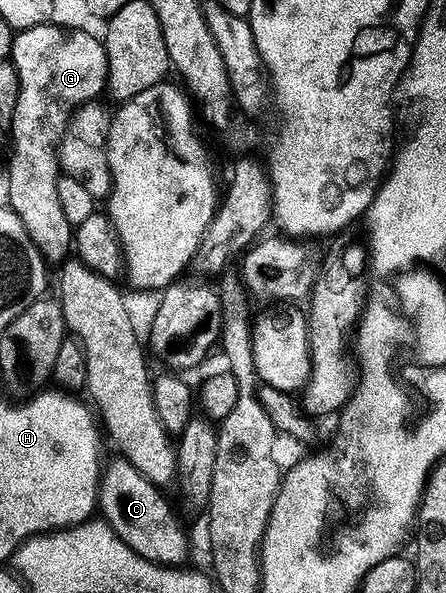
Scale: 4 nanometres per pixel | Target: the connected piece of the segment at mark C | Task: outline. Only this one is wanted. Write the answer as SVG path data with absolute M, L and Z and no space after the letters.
M116 459L104 466L99 494L99 509L104 520L143 559L162 567L181 567L191 557L190 534L173 514L166 495L154 486L139 470L124 459Z

